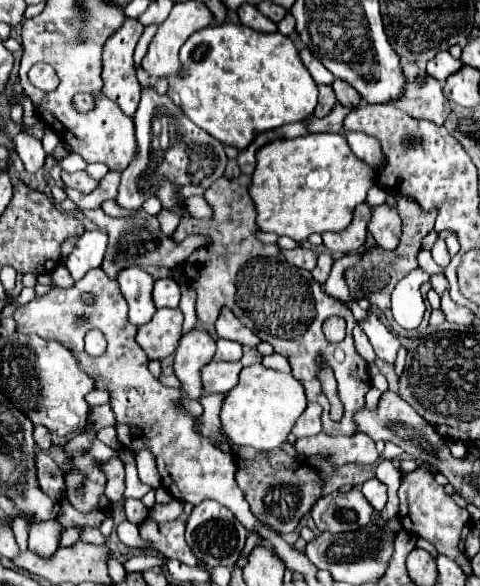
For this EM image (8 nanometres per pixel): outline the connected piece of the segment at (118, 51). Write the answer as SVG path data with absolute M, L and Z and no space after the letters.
M127 19L125 25L119 29L119 33L115 33L113 39L109 39L105 43L105 49L103 49L103 81L105 81L103 93L111 101L115 101L127 115L133 115L137 105L139 105L141 85L139 85L137 77L135 77L133 51L135 51L135 45L137 45L141 33L143 33L143 25L137 19Z

